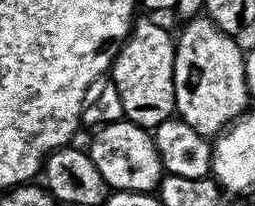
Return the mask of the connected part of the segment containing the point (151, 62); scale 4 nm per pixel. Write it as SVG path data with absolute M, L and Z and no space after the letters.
M140 16L133 21L132 33L116 54L110 71L110 80L114 88L118 88L118 97L122 99L124 118L149 132L155 131L158 124L176 114L174 100L176 44L173 35L168 35L167 28L159 26L156 22L159 21L148 16Z

